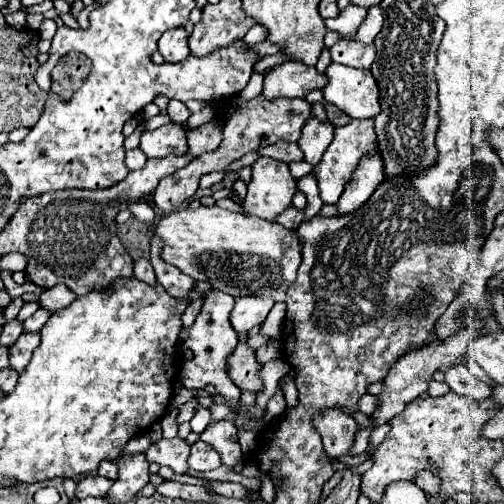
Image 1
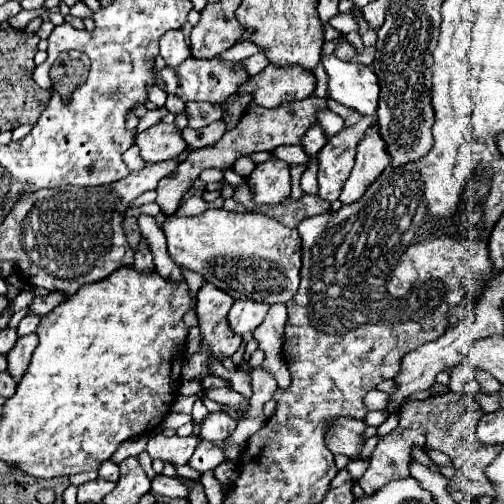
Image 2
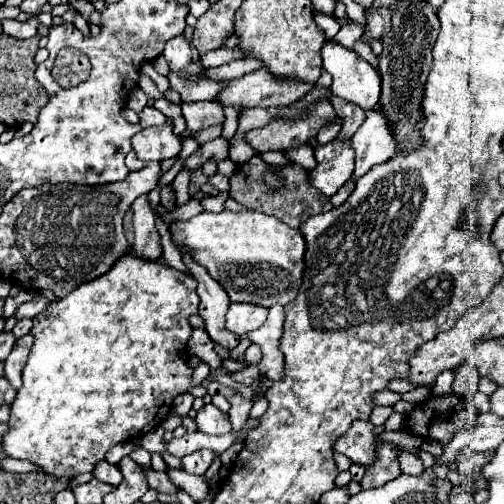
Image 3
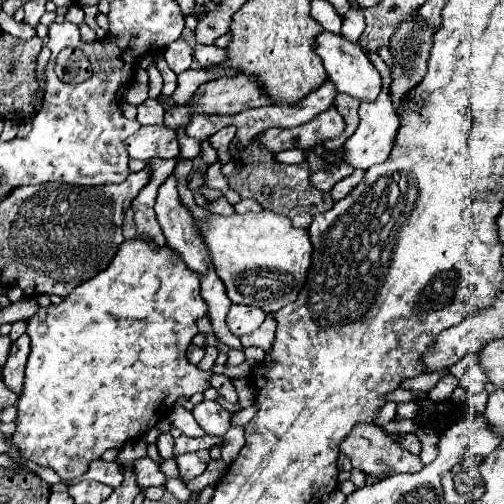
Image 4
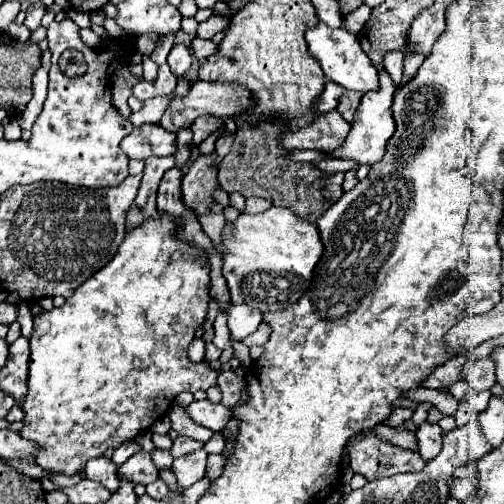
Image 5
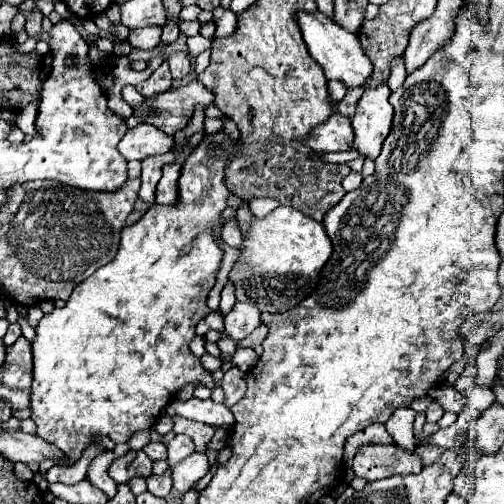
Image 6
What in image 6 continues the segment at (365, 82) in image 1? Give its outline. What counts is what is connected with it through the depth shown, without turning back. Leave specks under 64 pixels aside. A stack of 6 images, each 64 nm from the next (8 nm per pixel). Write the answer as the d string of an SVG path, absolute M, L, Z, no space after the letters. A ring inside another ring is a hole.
M300 12L298 24L300 24L300 30L302 30L302 36L304 36L304 42L308 46L310 56L322 66L324 76L328 80L340 80L348 88L356 88L356 86L366 84L366 80L372 74L372 62L362 52L362 46L360 46L360 40L358 40L356 34L340 28L336 22L328 20L322 12L316 12L316 14Z

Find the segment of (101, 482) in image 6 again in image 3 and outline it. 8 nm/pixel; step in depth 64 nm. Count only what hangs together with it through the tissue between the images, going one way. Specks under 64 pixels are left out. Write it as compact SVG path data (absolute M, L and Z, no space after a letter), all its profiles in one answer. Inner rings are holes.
M102 460L102 462L96 464L96 468L94 468L94 478L98 478L98 480L102 480L102 482L108 482L108 484L116 486L116 484L120 484L122 474L120 474L118 466L108 464L108 462Z

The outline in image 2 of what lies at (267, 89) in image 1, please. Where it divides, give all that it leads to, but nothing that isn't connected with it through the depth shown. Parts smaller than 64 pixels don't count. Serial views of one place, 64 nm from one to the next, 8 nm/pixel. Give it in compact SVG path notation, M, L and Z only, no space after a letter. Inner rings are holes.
M270 64L256 76L250 76L250 82L240 88L240 92L252 92L254 102L266 108L274 108L282 102L304 100L312 96L316 88L314 72L304 72L304 68L276 66Z

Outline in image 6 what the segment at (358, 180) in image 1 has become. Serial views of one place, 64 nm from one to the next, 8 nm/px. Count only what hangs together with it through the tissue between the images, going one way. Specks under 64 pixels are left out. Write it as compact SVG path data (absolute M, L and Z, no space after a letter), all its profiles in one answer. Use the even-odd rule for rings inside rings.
M378 84L376 88L364 90L356 114L352 118L354 128L354 142L352 150L356 150L362 158L376 160L386 136L392 130L392 114L394 108L388 102L390 98L388 84Z

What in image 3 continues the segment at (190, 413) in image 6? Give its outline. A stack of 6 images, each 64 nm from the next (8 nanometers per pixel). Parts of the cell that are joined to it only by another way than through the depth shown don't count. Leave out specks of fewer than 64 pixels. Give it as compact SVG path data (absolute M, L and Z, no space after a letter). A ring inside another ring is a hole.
M206 404L198 414L196 414L196 426L204 434L212 436L222 436L232 430L230 418L226 412L220 412L214 404Z

